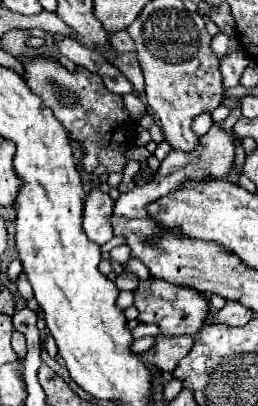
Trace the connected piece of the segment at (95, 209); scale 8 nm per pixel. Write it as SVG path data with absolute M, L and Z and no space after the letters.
M97 187L87 195L83 227L87 237L97 245L105 245L113 237L113 229L109 221L113 213L113 205L115 201L107 193L101 193Z

